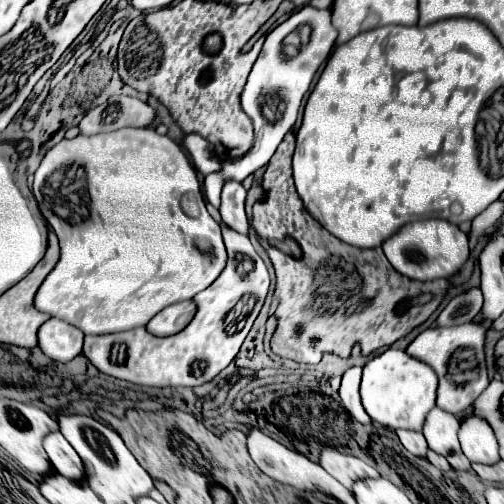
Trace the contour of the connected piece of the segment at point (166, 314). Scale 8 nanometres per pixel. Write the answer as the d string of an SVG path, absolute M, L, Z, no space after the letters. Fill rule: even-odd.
M193 300L171 304L171 306L163 308L163 312L159 312L151 318L151 324L147 324L147 330L155 336L177 334L193 320L195 310L197 310L197 306Z

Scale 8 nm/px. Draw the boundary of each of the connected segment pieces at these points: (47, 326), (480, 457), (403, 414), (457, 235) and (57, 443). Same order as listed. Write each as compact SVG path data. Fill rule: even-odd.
M49 318L39 328L39 348L55 362L69 362L83 348L83 332L59 318Z
M475 416L465 418L461 422L459 442L463 454L471 462L481 462L481 464L499 462L499 446L491 426L485 420L479 420Z
M389 348L383 354L371 358L363 366L363 376L359 384L363 410L367 412L371 422L381 424L385 428L421 430L427 412L435 406L435 392L437 392L435 370L429 364L407 356L405 350Z
M419 220L405 224L399 232L395 232L395 236L383 242L383 252L399 274L411 280L427 282L457 274L469 258L469 244L467 234L447 220Z
M59 432L47 434L47 438L43 440L43 448L45 448L53 468L57 470L57 474L65 476L67 480L83 478L83 462L77 456L77 452L71 448L71 444L67 444L63 434L59 434Z

